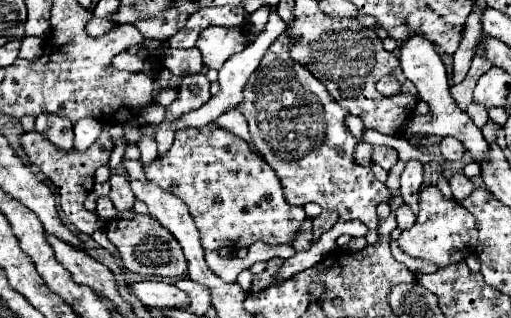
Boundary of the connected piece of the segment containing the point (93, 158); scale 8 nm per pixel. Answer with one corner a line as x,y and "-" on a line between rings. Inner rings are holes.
104,128
100,138
90,148
86,148
86,150
70,150
70,152
62,152
60,148
50,144
50,140
46,136
42,136
38,132
26,132
22,136
22,148
26,150
30,162
54,182
54,186
58,190
58,198
60,198
60,208
62,208
66,220
78,232
92,234
96,230
98,216
84,208
84,200
88,196
88,190
90,192
94,190
94,172
96,172
96,168
106,166
108,160
110,160
110,154
114,150
114,140
112,140
110,132

